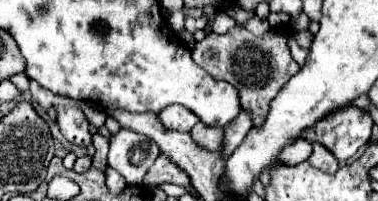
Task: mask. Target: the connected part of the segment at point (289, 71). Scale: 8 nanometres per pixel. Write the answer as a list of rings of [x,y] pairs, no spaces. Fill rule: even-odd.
[[[235,26],[227,34],[209,34],[201,42],[193,44],[193,58],[197,60],[199,66],[205,66],[205,72],[211,74],[215,80],[225,80],[233,82],[243,96],[241,104],[247,110],[253,110],[253,118],[257,118],[255,126],[259,126],[267,112],[269,112],[269,102],[275,98],[277,90],[299,70],[299,64],[291,60],[291,52],[287,48],[287,30],[277,30],[271,28],[267,36],[253,36],[249,30]]]

